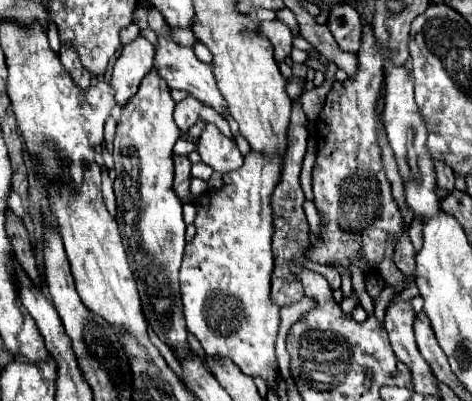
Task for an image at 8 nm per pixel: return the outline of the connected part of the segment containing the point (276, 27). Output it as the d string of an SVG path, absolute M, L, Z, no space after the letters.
M279 19L263 21L259 25L259 35L267 37L271 41L271 45L275 47L277 63L287 59L287 55L291 53L291 29L283 21L279 21Z

